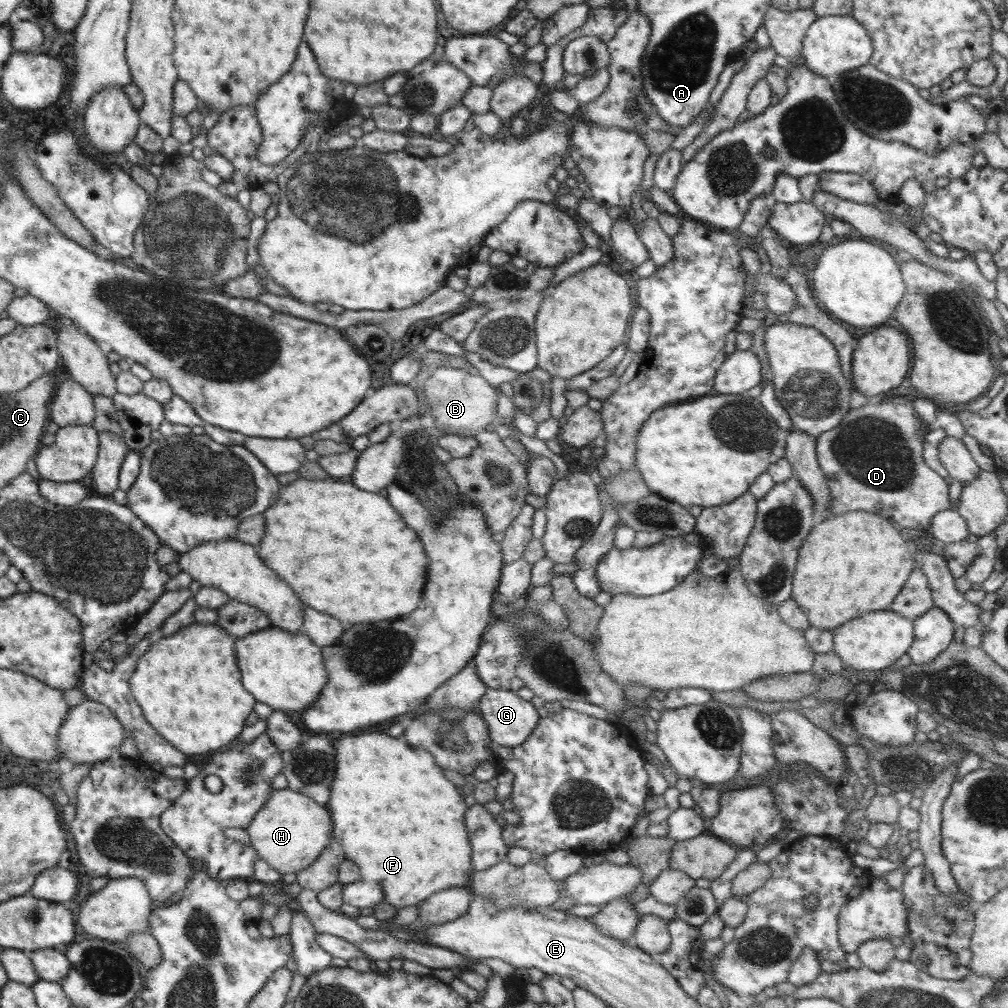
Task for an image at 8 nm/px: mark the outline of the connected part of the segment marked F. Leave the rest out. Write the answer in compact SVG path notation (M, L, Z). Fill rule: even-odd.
M372 732L372 734L338 734L338 738L334 740L334 748L336 748L336 776L332 782L330 802L327 802L326 808L332 822L334 822L333 834L338 843L344 846L346 858L358 866L361 880L378 882L385 893L385 902L392 904L396 909L418 906L426 898L448 888L470 886L469 878L473 870L472 860L470 860L472 848L470 848L471 844L468 842L468 833L464 824L468 806L465 803L462 790L444 776L443 768L435 761L435 758L423 748L412 746L401 738L388 736L388 734L378 734L378 732Z

